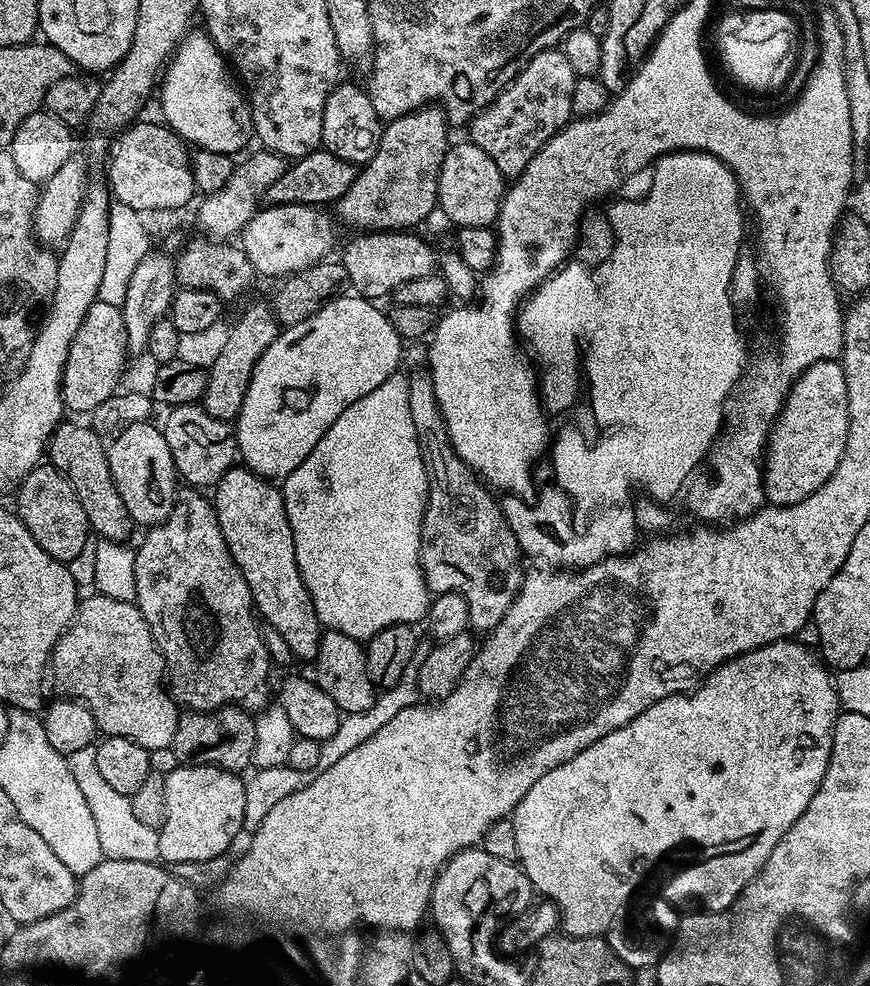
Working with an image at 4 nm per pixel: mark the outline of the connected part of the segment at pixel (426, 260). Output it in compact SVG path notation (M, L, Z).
M406 230L373 231L352 240L344 252L342 263L347 283L352 283L357 293L365 298L377 298L395 293L406 282L429 275L434 268L432 248L420 236L410 236Z

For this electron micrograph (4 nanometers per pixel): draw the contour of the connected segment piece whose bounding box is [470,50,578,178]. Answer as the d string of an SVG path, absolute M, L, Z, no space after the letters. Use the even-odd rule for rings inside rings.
M563 51L539 52L493 104L472 118L471 143L490 154L494 166L506 178L521 176L537 150L573 119L572 95L577 79Z

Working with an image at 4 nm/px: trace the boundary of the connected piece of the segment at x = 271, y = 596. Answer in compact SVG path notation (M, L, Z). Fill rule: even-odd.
M233 466L219 484L215 485L216 500L214 507L220 523L222 534L226 538L226 546L238 566L242 570L242 578L250 586L252 603L259 615L280 635L280 640L300 660L315 661L322 635L320 619L316 617L314 602L310 598L304 579L300 576L300 567L296 562L296 547L293 544L292 527L284 510L284 493L275 483L265 477L257 476L246 466Z

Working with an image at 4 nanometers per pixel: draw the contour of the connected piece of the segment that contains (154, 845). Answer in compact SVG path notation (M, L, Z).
M88 745L82 750L76 750L67 757L67 762L71 776L78 783L78 790L82 791L83 798L91 808L105 857L112 860L155 863L160 857L159 831L138 822L138 818L134 815L131 797L118 793L118 790L111 789L106 782L102 782L95 747Z

